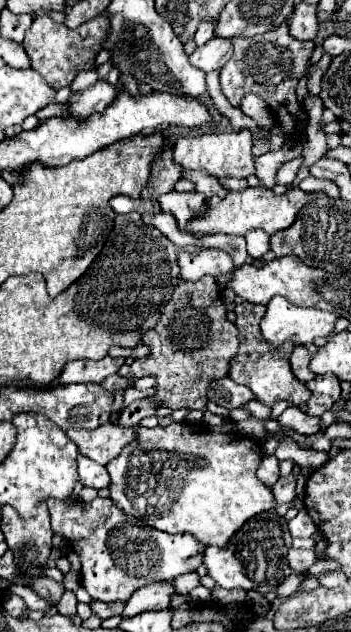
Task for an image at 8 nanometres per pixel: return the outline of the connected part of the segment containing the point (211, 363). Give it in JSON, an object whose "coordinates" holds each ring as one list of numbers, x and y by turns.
{"coordinates":[[203,276,203,280,197,282,181,280,175,286,171,300,163,306,163,316,155,328,149,328,143,334,143,344,147,344,151,352,149,356,135,360,131,370,137,378,157,378,155,400,171,410,205,410,211,382,227,376,229,364,239,350,239,332,237,326,227,320,227,308,221,300,215,278]]}

